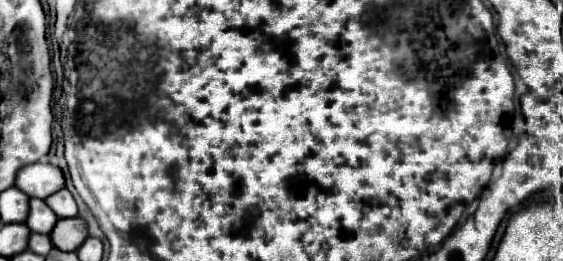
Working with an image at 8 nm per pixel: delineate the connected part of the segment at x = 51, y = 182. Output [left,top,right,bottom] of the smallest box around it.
[16,161,64,199]

